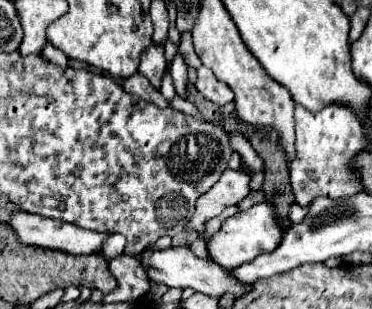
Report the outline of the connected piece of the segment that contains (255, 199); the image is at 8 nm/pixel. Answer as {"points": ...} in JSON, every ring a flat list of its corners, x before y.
{"points":[[251,191,251,193,237,205,237,209,239,209,239,211,247,211,247,209,251,209,255,203,259,203,259,201,263,201,263,199,265,199,263,191]]}

